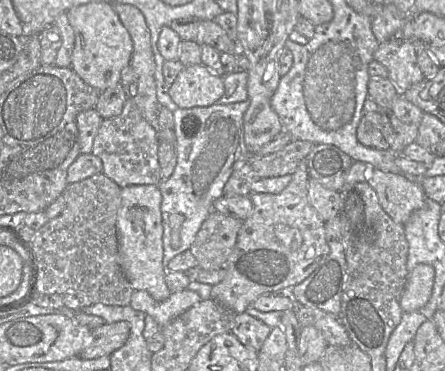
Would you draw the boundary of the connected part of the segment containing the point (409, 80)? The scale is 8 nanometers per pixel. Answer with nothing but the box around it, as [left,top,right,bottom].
[374,36,425,95]

